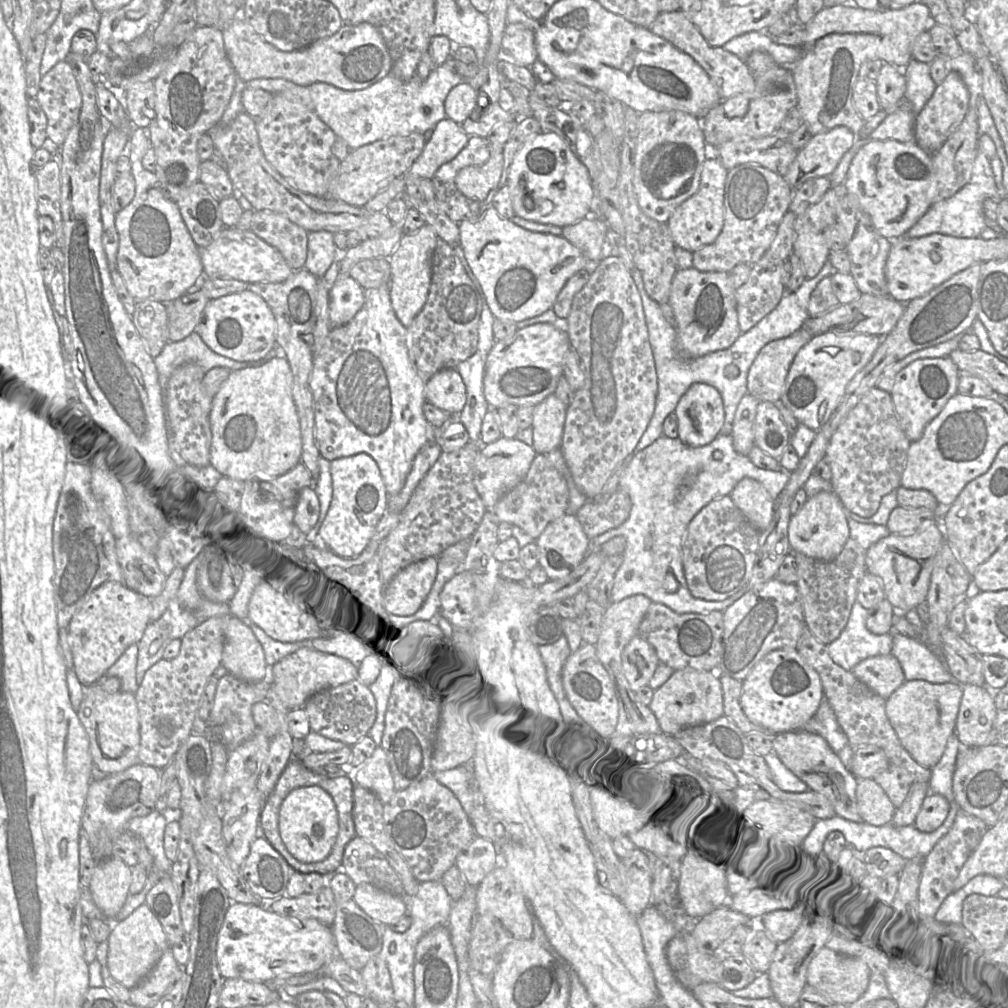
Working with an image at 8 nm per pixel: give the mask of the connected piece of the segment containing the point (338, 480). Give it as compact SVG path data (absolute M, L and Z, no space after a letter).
M366 453L332 460L330 472L332 500L319 528L318 537L335 555L354 559L363 552L374 535L376 526L387 509L389 496L376 461Z

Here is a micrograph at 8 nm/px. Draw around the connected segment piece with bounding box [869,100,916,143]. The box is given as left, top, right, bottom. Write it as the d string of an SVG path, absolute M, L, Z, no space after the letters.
M903 100L888 112L885 119L870 134L870 140L895 140L902 143L914 142L915 114Z

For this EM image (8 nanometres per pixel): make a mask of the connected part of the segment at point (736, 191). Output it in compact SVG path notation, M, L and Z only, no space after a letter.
M745 163L728 170L724 188L724 225L716 240L693 252L693 267L702 272L729 272L738 264L753 265L770 247L784 214L790 210L793 190L784 176L759 164Z

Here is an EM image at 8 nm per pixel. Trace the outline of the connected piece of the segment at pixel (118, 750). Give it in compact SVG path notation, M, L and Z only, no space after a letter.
M95 683L83 686L83 693L84 698L77 713L89 738L94 766L110 775L138 763L140 724L135 693L120 690L109 693Z

